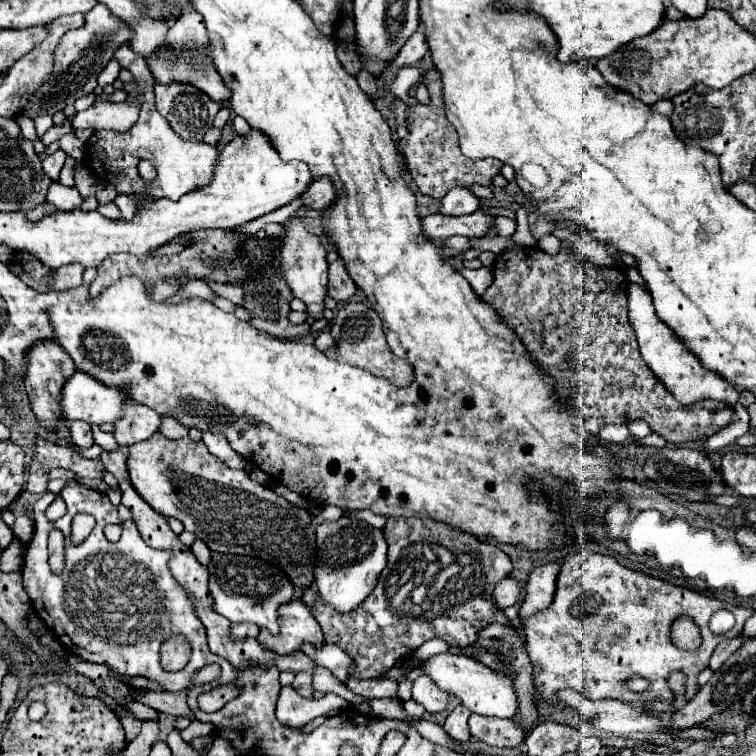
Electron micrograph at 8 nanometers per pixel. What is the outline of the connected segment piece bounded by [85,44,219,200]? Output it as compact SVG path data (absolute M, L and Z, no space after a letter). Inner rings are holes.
M121 44L115 50L115 58L121 64L121 68L129 70L135 80L145 88L145 100L141 104L139 120L127 130L127 132L115 132L115 130L97 130L95 136L89 138L85 144L85 166L91 168L99 180L109 182L117 188L119 194L143 194L145 200L155 198L169 198L179 200L185 192L207 184L211 180L211 172L217 162L217 144L207 142L187 142L171 130L171 124L155 110L153 100L153 78L151 70L145 62L145 58L131 50L129 44ZM139 160L151 160L157 166L157 178L153 182L144 182L139 176L137 164Z

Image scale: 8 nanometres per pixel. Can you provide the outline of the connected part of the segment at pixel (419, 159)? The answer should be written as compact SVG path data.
M427 70L423 74L423 82L429 88L431 104L429 106L411 106L407 110L407 128L409 136L399 142L399 152L405 158L405 166L417 184L419 192L441 200L451 188L455 186L469 186L469 184L483 184L491 186L493 176L501 174L503 164L495 158L485 160L471 160L465 158L457 144L457 130L451 126L451 122L445 116L445 104L443 104L443 88L441 88L441 74L439 70Z

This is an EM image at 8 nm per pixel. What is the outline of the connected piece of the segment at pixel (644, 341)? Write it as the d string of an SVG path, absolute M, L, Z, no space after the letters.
M630 283L627 287L627 301L628 317L635 330L643 360L681 404L695 404L699 400L713 398L713 400L721 400L733 406L739 400L739 390L731 386L721 374L715 374L713 370L705 370L699 358L685 346L685 342L665 322L659 320L653 308L651 294L649 290L645 290L645 286Z

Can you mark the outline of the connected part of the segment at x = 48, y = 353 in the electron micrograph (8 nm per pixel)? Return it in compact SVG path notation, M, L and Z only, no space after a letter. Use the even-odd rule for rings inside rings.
M39 340L33 346L29 346L29 352L25 354L25 376L23 376L23 384L31 402L31 408L37 416L37 420L51 432L57 426L61 426L59 422L61 418L61 410L59 410L59 392L65 384L65 380L75 372L75 366L69 358L69 354L55 342L55 340Z

